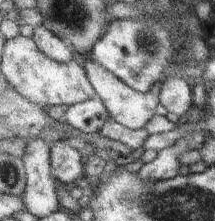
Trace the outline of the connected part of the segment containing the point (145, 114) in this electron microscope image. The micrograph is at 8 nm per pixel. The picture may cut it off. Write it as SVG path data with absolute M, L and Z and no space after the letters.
M89 56L84 63L84 69L87 71L91 84L95 87L98 97L104 102L110 116L123 126L130 129L143 129L146 124L157 114L157 108L160 105L161 84L155 84L152 90L147 94L136 91L128 84L125 84L118 76L113 74L107 67L94 61Z

